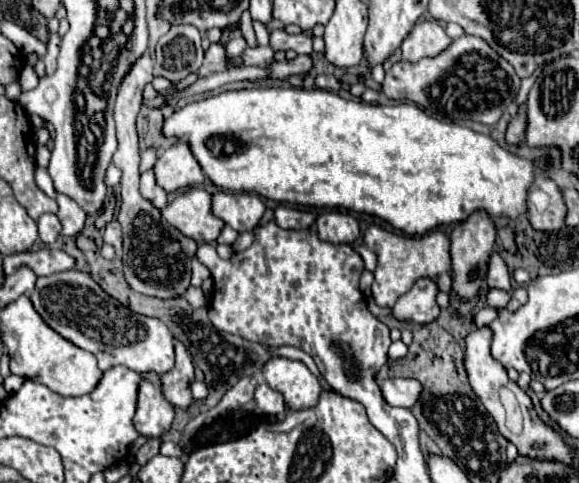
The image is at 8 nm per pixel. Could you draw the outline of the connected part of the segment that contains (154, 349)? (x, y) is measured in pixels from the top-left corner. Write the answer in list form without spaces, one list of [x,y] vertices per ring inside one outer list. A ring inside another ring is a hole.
[[[72,269],[50,276],[37,277],[33,295],[30,295],[40,317],[62,337],[72,341],[98,359],[98,367],[110,369],[124,365],[136,373],[166,373],[174,365],[174,337],[168,327],[154,317],[132,313],[128,307],[110,297],[88,273]],[[58,284],[58,305],[44,305],[52,301],[52,289]]]

